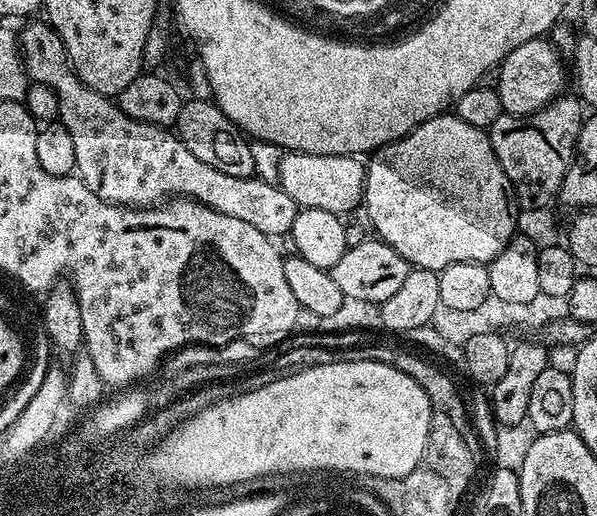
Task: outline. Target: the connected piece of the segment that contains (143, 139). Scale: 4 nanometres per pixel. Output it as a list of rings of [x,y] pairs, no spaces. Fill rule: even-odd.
[[[41,21],[20,40],[19,46],[23,52],[25,70],[34,84],[47,86],[58,99],[59,121],[71,133],[71,141],[75,145],[76,174],[91,188],[100,199],[106,199],[118,205],[137,205],[141,195],[153,195],[156,191],[178,191],[181,196],[190,200],[205,203],[221,213],[231,217],[239,217],[239,221],[247,221],[247,225],[255,225],[259,233],[270,237],[288,236],[295,225],[298,205],[276,182],[264,183],[261,177],[251,179],[236,179],[227,177],[219,169],[199,161],[181,144],[172,130],[154,123],[144,123],[127,116],[120,110],[118,104],[108,95],[95,93],[73,70],[65,53],[63,41],[48,22]]]

